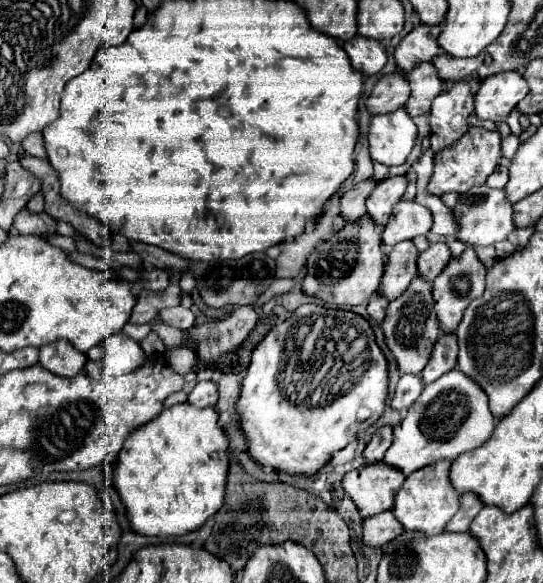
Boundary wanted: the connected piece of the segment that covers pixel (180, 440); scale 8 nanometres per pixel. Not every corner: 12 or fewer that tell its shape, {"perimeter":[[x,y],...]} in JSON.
{"perimeter":[[215,408],[127,436],[113,484],[137,534],[179,536],[223,504]]}

